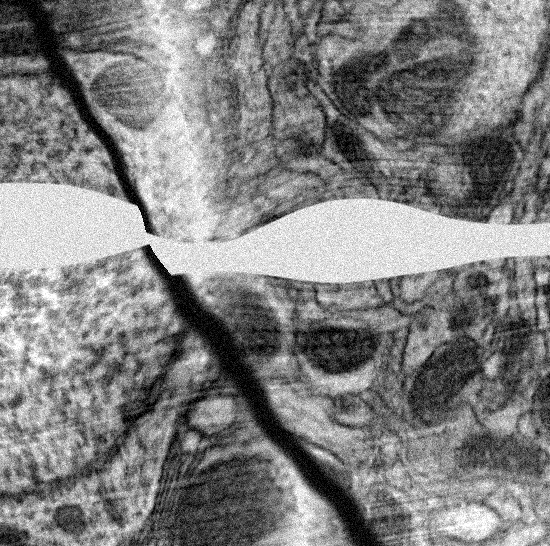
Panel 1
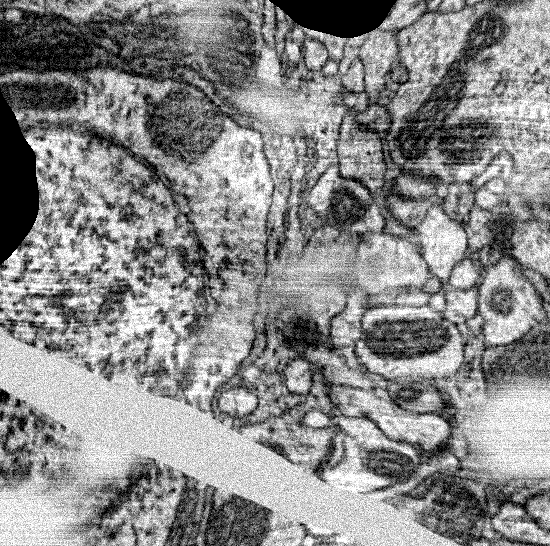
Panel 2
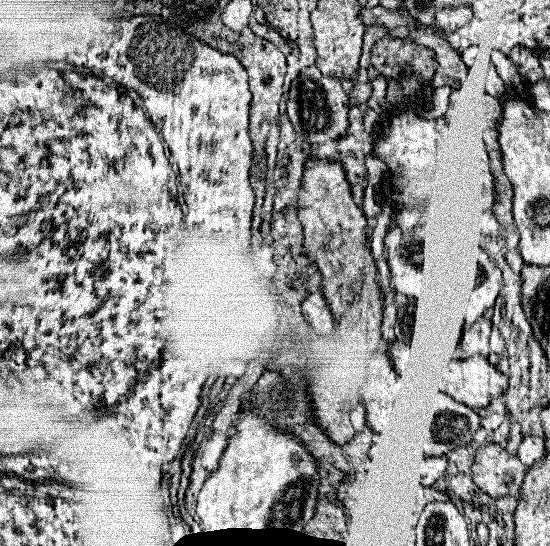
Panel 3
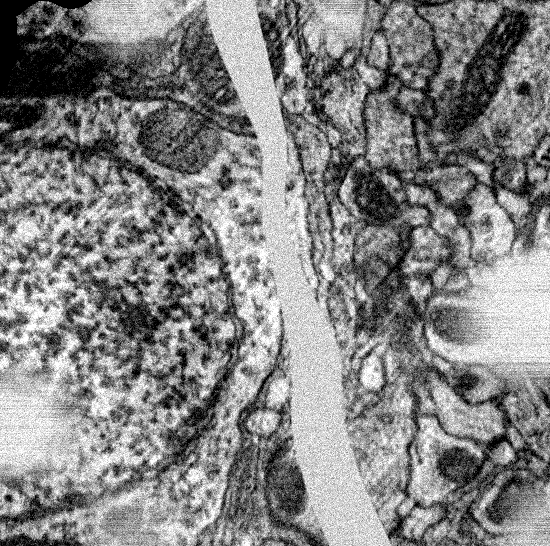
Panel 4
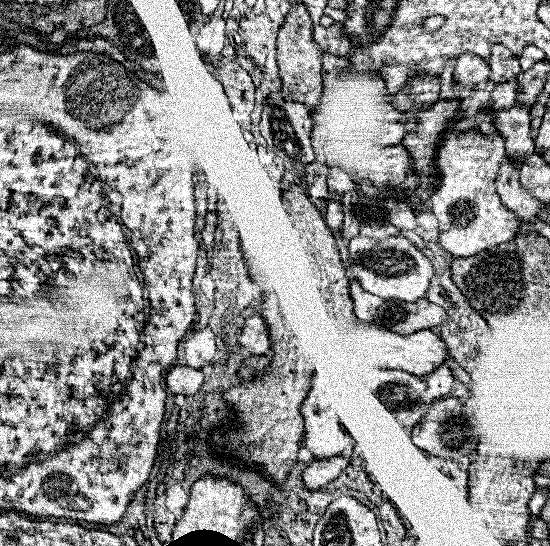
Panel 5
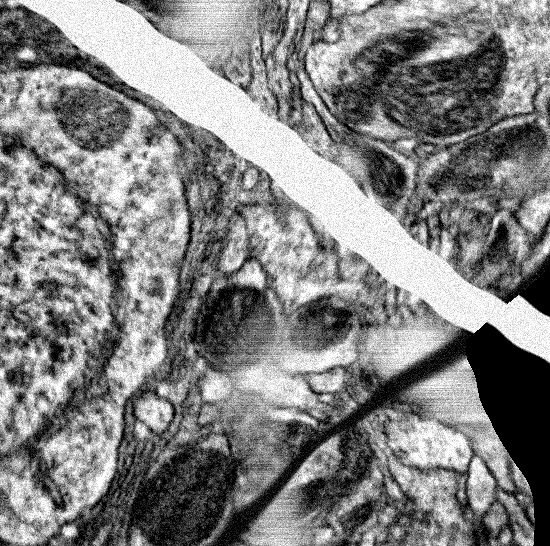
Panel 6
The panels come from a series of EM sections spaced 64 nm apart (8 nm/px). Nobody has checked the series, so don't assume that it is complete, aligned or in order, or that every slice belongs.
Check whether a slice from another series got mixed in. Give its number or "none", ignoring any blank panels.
none

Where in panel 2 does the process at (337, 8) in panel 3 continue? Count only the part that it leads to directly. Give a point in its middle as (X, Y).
(361, 158)

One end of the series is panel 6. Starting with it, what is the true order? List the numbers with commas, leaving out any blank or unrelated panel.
6, 1, 2, 4, 5, 3

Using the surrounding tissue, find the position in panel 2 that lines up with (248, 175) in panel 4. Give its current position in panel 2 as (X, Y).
(241, 169)

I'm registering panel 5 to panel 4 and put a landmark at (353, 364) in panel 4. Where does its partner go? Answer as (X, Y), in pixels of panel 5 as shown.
(229, 330)

